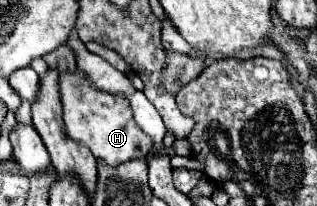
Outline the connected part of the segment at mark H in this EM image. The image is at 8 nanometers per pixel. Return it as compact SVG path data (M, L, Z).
M78 70L74 74L60 74L58 86L64 126L72 140L84 144L98 160L104 160L110 166L148 156L152 150L152 140L134 124L132 108L124 96L112 96L90 88L86 76Z

